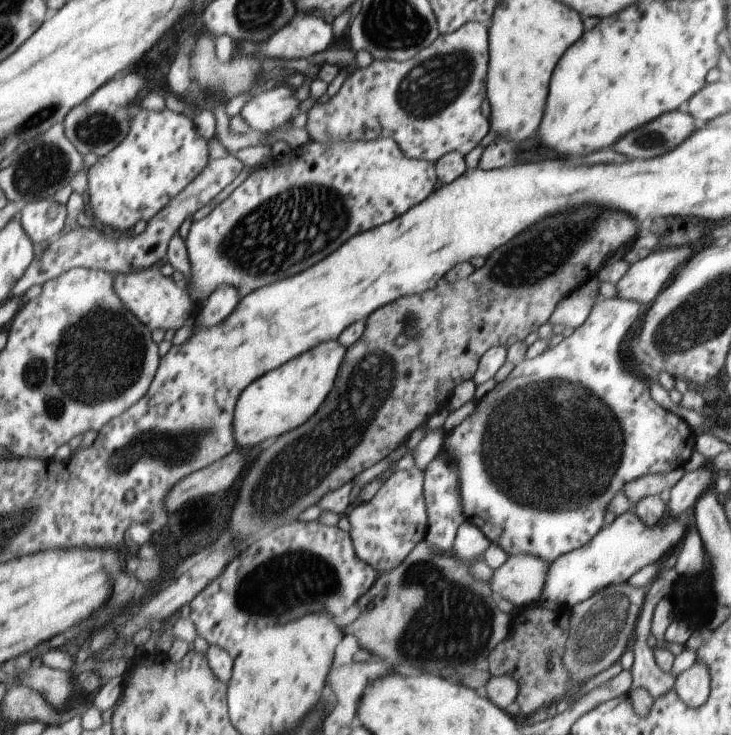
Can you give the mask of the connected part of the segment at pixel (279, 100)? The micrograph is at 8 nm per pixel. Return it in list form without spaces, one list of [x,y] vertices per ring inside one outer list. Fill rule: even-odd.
[[[278,84],[271,90],[258,92],[244,104],[240,116],[252,130],[269,132],[293,122],[300,101],[289,84]]]

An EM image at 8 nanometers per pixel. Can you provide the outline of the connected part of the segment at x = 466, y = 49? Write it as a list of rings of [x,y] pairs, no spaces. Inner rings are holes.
[[[469,22],[452,34],[439,34],[430,46],[404,62],[373,59],[368,68],[357,67],[331,99],[312,106],[307,112],[305,128],[312,141],[326,144],[393,138],[414,160],[437,162],[452,151],[467,155],[490,130],[490,122],[480,110],[482,100],[486,98],[488,53],[488,26]]]

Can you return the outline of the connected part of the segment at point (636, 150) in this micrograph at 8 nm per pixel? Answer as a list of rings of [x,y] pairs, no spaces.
[[[678,109],[662,114],[641,129],[634,130],[634,134],[626,134],[622,142],[614,144],[614,150],[628,158],[652,158],[676,148],[694,132],[693,115],[685,109]]]

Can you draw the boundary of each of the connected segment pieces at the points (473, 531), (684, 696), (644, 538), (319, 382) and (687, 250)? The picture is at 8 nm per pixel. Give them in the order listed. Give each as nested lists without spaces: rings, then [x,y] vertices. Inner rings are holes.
[[[464,521],[454,539],[452,554],[470,564],[481,560],[491,542],[472,523]]]
[[[696,662],[675,678],[674,692],[688,708],[700,708],[708,700],[710,692],[710,672],[708,666]]]
[[[634,510],[609,518],[592,541],[550,563],[546,572],[546,588],[542,590],[537,604],[550,610],[561,605],[572,608],[608,586],[627,582],[638,570],[660,560],[660,556],[674,544],[680,544],[684,536],[684,526],[680,522],[674,516],[670,519],[662,516],[654,526],[646,526]]]
[[[328,340],[266,373],[266,378],[252,382],[250,390],[238,398],[234,409],[234,438],[238,438],[239,448],[252,448],[263,440],[280,437],[308,422],[330,394],[345,352],[346,346],[338,340]]]
[[[692,246],[652,250],[646,258],[632,264],[616,283],[616,297],[650,306],[668,286],[672,274],[692,258],[694,250]]]

